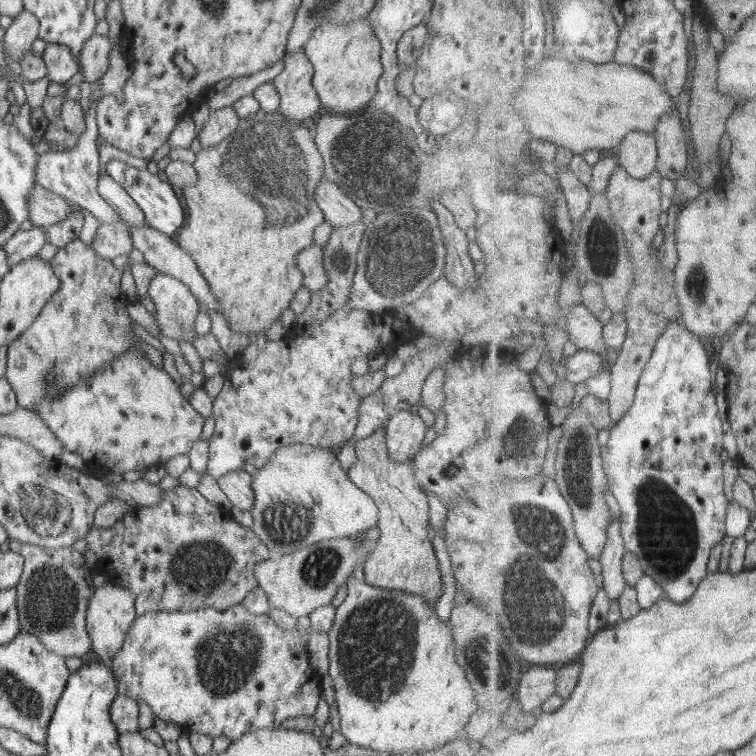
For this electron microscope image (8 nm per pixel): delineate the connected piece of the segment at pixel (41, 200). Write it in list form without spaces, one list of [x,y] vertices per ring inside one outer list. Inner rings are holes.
[[[38,184],[32,187],[26,206],[28,220],[32,221],[34,227],[47,228],[66,219],[74,211],[74,205]]]

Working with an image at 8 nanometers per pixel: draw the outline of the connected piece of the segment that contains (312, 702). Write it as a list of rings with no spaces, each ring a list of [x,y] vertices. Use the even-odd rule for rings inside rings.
[[[242,602],[226,607],[223,611],[216,610],[214,607],[198,607],[197,609],[188,609],[187,611],[150,611],[142,616],[137,616],[132,623],[126,639],[120,647],[120,651],[112,655],[112,660],[107,664],[110,670],[114,672],[116,680],[118,680],[118,695],[125,695],[132,698],[138,704],[144,702],[152,708],[158,719],[174,723],[179,726],[194,726],[196,730],[207,734],[209,737],[230,738],[230,740],[238,740],[243,734],[249,733],[251,730],[262,728],[280,728],[280,723],[286,718],[300,718],[305,716],[314,716],[318,706],[318,700],[321,696],[320,677],[316,674],[315,669],[309,661],[309,635],[300,631],[299,628],[292,630],[282,629],[267,616],[267,614],[254,614],[248,611]]]

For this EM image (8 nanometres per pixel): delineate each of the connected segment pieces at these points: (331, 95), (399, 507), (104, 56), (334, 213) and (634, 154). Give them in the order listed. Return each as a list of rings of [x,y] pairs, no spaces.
[[[358,19],[347,24],[320,24],[304,45],[305,55],[314,68],[313,87],[320,102],[330,112],[356,110],[364,104],[371,104],[376,94],[376,85],[383,73],[380,58],[381,44],[366,19]]]
[[[385,424],[378,426],[369,438],[353,441],[356,463],[350,466],[349,477],[358,488],[370,495],[379,511],[377,522],[380,537],[371,548],[364,565],[366,584],[374,588],[420,595],[426,605],[435,605],[442,594],[442,574],[429,527],[428,498],[410,465],[388,456]]]
[[[94,34],[80,49],[80,66],[85,80],[91,84],[98,81],[108,70],[112,44],[108,36]]]
[[[323,176],[314,192],[314,201],[334,227],[348,226],[362,220],[362,210],[338,183]]]
[[[637,130],[630,133],[617,151],[622,165],[635,178],[649,178],[659,171],[661,152],[654,132]]]

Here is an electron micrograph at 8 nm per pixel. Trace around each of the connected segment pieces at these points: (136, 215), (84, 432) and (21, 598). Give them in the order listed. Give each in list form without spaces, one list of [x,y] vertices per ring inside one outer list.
[[[108,174],[99,176],[97,182],[99,195],[108,203],[118,216],[127,224],[132,224],[136,228],[147,226],[142,209],[136,201]]]
[[[137,350],[120,354],[57,398],[44,398],[37,404],[37,409],[36,414],[58,437],[65,449],[80,455],[85,463],[94,460],[102,468],[117,474],[153,468],[178,454],[188,454],[199,440],[205,424],[205,419],[194,410],[190,400],[184,399],[168,372],[152,366],[148,357],[139,354]]]
[[[9,539],[10,549],[25,558],[23,573],[16,586],[18,619],[22,632],[32,634],[48,650],[63,657],[82,658],[90,650],[86,630],[86,610],[94,594],[94,569],[86,565],[84,555],[71,548],[48,548]]]

